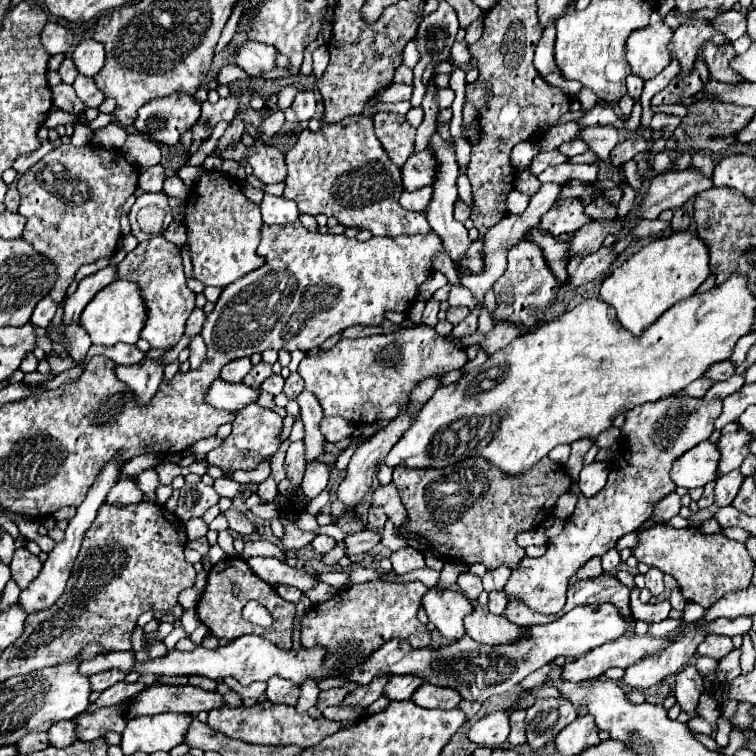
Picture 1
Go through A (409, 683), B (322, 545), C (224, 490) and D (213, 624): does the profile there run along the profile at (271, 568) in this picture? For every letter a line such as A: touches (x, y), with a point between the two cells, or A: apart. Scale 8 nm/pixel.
A: apart
B: apart
C: apart
D: touches (259, 576)

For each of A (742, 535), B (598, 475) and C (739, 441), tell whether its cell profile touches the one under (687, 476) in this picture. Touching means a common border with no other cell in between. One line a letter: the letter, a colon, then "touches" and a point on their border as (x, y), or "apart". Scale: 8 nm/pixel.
A: apart
B: apart
C: touches (719, 460)

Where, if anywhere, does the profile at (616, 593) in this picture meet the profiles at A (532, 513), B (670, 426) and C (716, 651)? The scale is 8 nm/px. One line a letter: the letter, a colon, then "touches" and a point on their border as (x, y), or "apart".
A: apart
B: touches (566, 596)
C: apart

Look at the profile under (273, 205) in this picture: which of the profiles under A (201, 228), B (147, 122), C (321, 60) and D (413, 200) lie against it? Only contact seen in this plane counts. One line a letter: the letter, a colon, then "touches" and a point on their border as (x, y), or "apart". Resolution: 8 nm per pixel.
A: touches (260, 213)
B: apart
C: apart
D: apart

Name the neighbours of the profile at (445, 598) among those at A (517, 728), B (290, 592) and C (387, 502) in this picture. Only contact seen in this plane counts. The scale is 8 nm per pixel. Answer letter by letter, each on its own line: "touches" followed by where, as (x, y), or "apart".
A: apart
B: apart
C: apart

